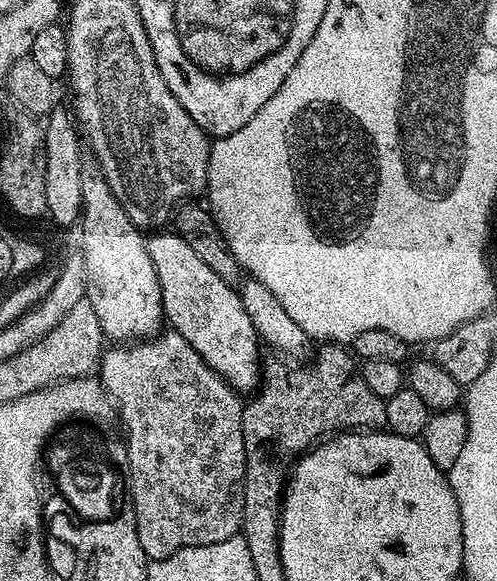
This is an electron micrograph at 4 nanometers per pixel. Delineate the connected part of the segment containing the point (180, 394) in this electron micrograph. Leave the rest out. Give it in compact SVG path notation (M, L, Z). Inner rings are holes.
M171 330L161 331L159 334L139 342L124 342L119 346L112 346L101 355L98 365L98 379L108 393L115 411L120 412L120 424L124 427L122 439L124 449L128 452L128 491L132 493L131 515L136 521L138 542L142 542L142 550L149 561L165 560L183 548L190 546L210 546L214 542L226 542L226 538L241 535L244 526L244 475L246 474L246 446L242 442L242 414L244 404L241 393L235 392L220 375L182 338L182 334Z

